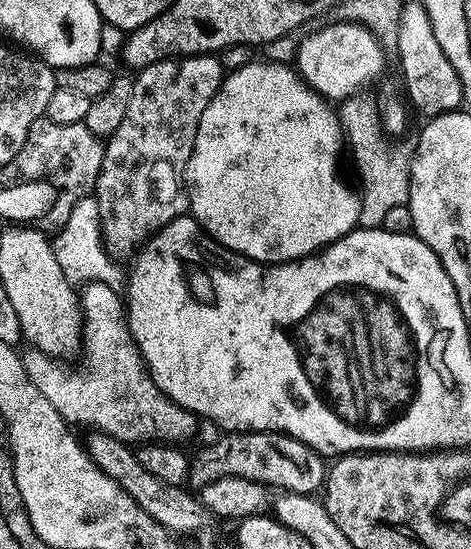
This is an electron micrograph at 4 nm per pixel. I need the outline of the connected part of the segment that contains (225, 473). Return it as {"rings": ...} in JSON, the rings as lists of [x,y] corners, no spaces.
{"rings":[[[229,431],[221,436],[225,437],[219,438],[210,449],[203,450],[197,458],[192,458],[187,476],[189,485],[191,483],[204,487],[221,477],[237,477],[259,482],[274,490],[277,488],[277,491],[312,494],[320,488],[324,480],[325,467],[324,464],[321,465],[322,458],[288,433]]]}

